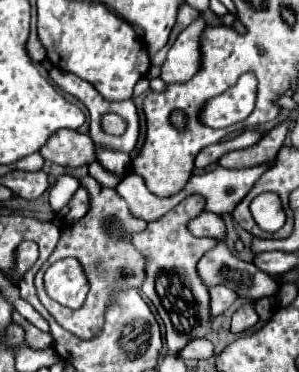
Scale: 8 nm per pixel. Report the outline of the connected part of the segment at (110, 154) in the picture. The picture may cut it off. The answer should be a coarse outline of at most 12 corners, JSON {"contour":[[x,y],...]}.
{"contour":[[95,148],[97,160],[111,172],[125,172],[131,158]]}

